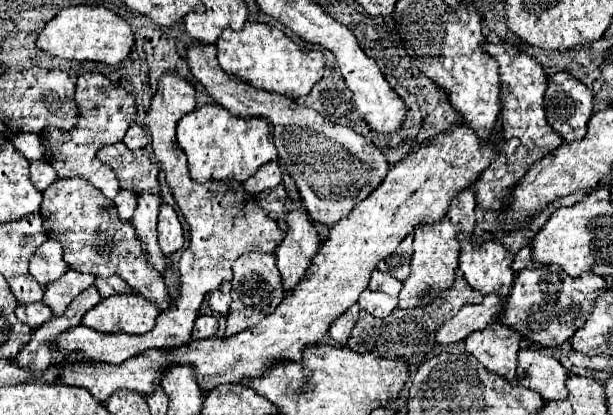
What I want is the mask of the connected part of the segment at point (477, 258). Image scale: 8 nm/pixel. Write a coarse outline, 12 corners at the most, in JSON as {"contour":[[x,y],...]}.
{"contour":[[462,232],[460,270],[480,294],[508,296],[514,282],[500,240]]}

